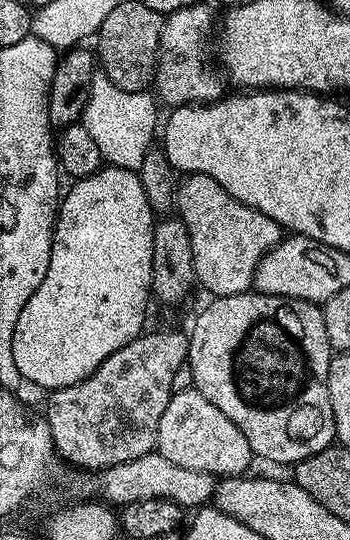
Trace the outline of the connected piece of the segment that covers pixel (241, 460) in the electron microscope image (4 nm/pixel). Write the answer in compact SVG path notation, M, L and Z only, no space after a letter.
M193 387L188 391L174 394L170 398L168 407L164 407L164 415L160 415L156 451L164 455L168 463L176 463L176 467L188 467L188 471L212 473L218 479L245 474L249 470L246 468L249 467L250 461L252 462L248 439L244 439L240 427L236 427L236 423L232 423L232 419L228 419L228 415L224 415L224 411L216 407L216 403L208 403L208 399L204 399L204 395L200 395Z

